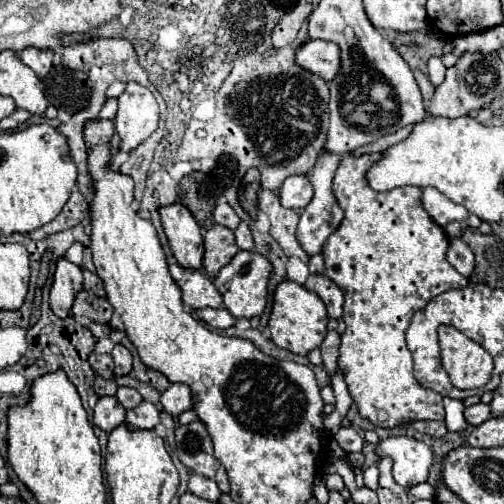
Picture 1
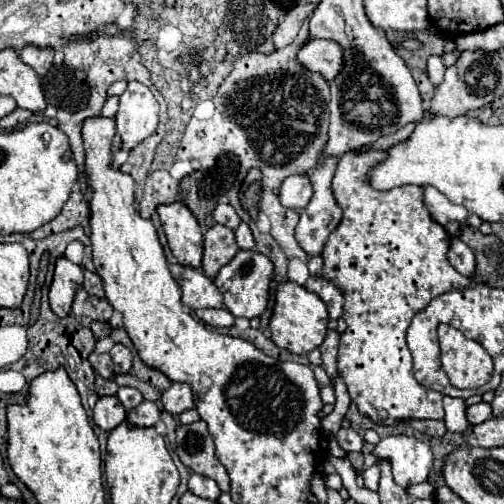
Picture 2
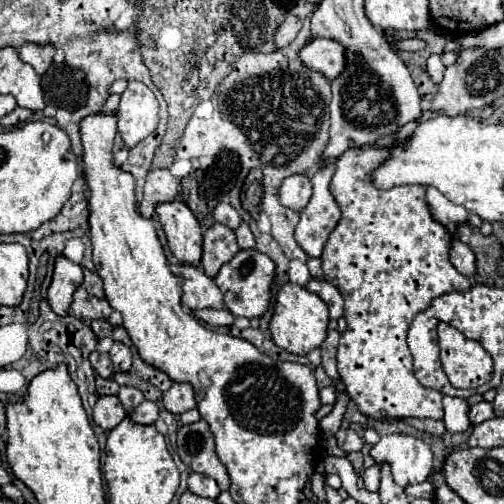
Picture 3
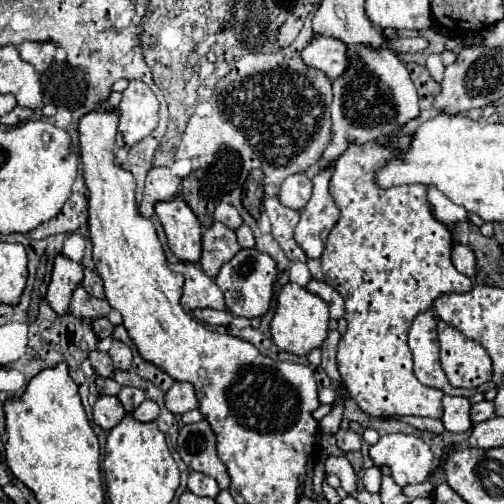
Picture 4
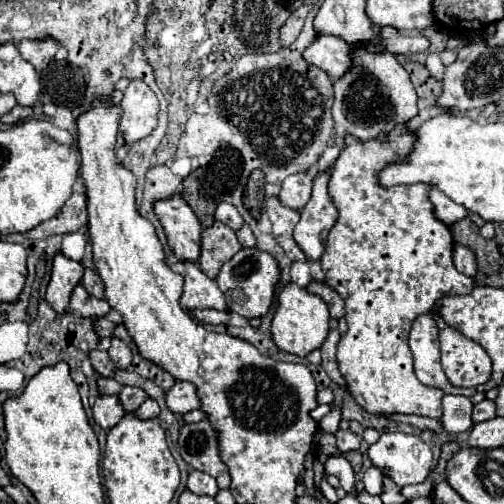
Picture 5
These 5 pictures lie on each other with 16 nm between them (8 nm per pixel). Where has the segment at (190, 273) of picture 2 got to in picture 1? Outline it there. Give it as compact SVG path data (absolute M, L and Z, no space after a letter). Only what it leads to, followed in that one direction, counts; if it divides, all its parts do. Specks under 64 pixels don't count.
M170 264L170 274L182 290L182 302L192 308L220 308L222 296L212 280L202 270L182 268L180 264Z

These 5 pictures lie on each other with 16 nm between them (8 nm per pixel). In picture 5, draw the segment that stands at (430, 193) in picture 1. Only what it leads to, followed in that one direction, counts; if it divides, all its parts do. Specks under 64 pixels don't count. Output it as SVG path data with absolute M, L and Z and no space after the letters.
M432 186L432 190L430 190L430 200L432 200L432 204L436 206L436 216L444 222L444 224L454 224L456 220L462 220L462 218L466 218L466 208L464 206L460 206L460 204L456 204L456 202L452 202L448 196L444 196L444 192L440 192L436 186Z

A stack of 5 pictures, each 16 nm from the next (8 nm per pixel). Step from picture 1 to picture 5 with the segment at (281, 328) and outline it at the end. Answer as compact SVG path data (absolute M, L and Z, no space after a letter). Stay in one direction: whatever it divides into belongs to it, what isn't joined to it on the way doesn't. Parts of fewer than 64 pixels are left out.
M292 282L278 296L278 310L272 320L272 340L284 352L296 356L308 356L312 350L320 348L322 342L326 340L330 330L328 322L330 322L330 314L324 300Z

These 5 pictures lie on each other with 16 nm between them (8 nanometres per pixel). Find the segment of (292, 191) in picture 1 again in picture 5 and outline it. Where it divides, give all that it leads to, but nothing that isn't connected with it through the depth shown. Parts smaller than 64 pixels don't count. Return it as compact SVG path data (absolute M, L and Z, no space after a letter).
M300 172L300 174L288 176L282 182L282 192L278 200L292 210L300 210L310 200L310 192L312 192L312 178L310 174Z

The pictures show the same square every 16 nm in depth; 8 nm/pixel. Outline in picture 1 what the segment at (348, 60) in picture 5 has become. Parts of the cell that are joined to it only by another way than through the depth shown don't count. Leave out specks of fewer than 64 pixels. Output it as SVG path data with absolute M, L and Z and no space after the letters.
M308 40L298 52L296 62L330 82L340 70L340 48L326 40Z

